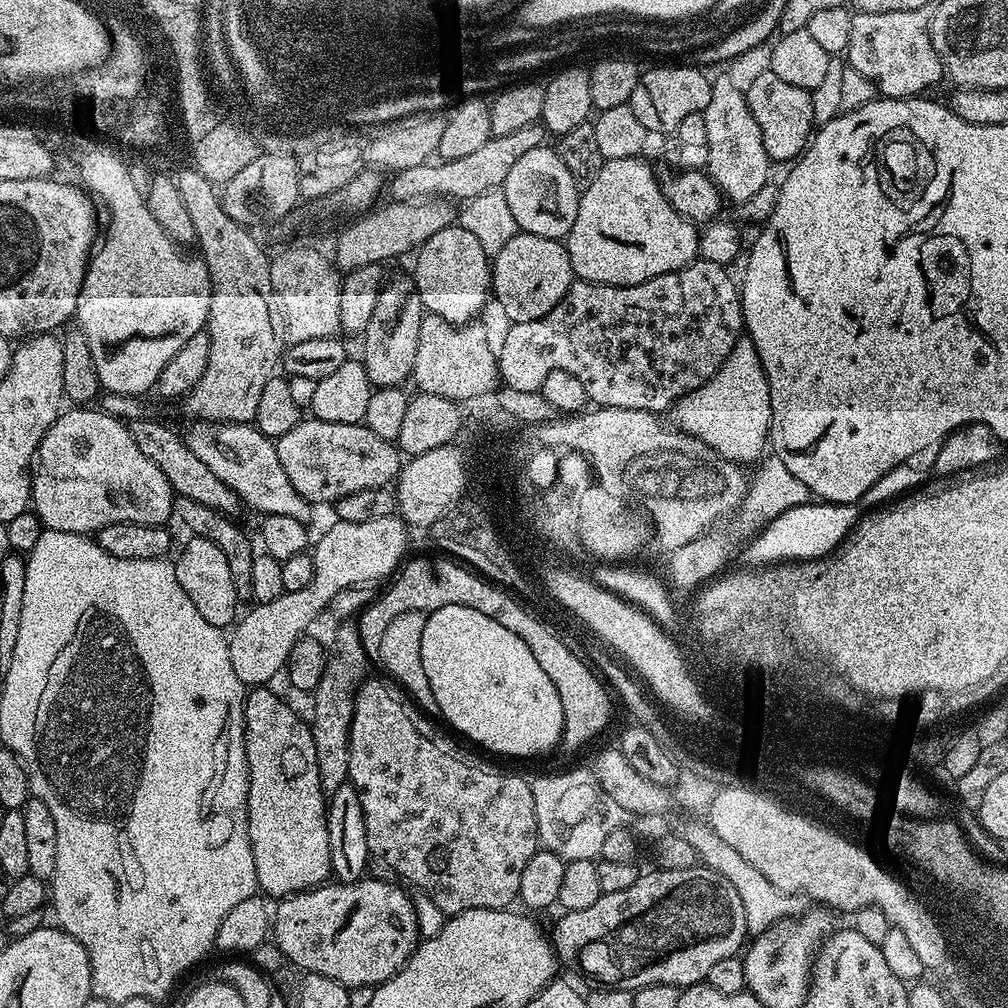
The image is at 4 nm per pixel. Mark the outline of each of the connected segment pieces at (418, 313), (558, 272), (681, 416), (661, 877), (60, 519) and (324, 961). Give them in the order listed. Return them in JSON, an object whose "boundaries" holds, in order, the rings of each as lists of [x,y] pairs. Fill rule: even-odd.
{"boundaries":[[[[411,275],[396,276],[381,287],[374,314],[362,334],[364,356],[362,363],[370,382],[376,388],[395,388],[403,385],[412,375],[412,367],[418,354],[418,330],[426,315],[424,303]]],[[[517,231],[502,246],[502,250],[491,261],[490,271],[491,295],[502,302],[502,307],[506,309],[506,318],[510,318],[513,324],[534,322],[550,314],[550,310],[558,306],[574,279],[568,249],[561,241],[522,231]]],[[[747,338],[738,341],[714,378],[683,396],[674,406],[675,412],[680,431],[706,442],[719,456],[741,466],[759,461],[770,440],[768,427],[772,424],[772,411],[770,386],[752,341]]],[[[697,866],[690,870],[660,868],[656,872],[637,875],[634,886],[618,890],[618,894],[600,893],[594,906],[586,910],[564,912],[561,920],[550,928],[552,947],[561,965],[577,964],[600,986],[635,990],[651,984],[669,984],[678,989],[707,981],[710,969],[721,958],[737,955],[745,947],[750,933],[742,898],[722,874]]],[[[72,406],[61,411],[57,420],[46,430],[36,451],[32,472],[31,511],[35,512],[45,529],[53,532],[79,532],[95,534],[102,526],[114,522],[134,522],[135,524],[169,523],[173,515],[174,493],[166,474],[138,450],[132,437],[132,429],[127,423],[115,420],[104,412],[95,412],[92,406]]],[[[356,880],[353,884],[328,882],[306,892],[293,892],[275,905],[274,919],[270,932],[276,936],[280,952],[292,964],[297,964],[304,972],[322,974],[334,978],[334,982],[351,990],[358,986],[379,986],[394,974],[412,957],[412,952],[421,939],[418,918],[416,917],[413,897],[399,888],[399,883],[391,884],[388,880]]]]}

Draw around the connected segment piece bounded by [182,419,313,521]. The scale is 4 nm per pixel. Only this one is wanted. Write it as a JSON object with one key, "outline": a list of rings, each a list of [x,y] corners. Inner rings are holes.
{"outline":[[[193,419],[192,425],[188,429],[183,429],[182,435],[185,442],[194,450],[194,455],[213,472],[234,494],[238,494],[241,505],[253,508],[254,511],[260,512],[264,516],[270,514],[287,514],[289,518],[298,518],[307,521],[308,515],[311,514],[313,505],[298,490],[294,490],[294,482],[286,478],[286,470],[282,470],[282,462],[278,462],[278,450],[274,443],[273,437],[263,436],[257,430],[255,423],[246,424],[219,424],[213,420]]]}

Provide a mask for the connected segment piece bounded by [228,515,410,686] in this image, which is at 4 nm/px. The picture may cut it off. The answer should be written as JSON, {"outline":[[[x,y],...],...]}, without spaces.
{"outline":[[[399,515],[374,518],[370,522],[336,520],[333,525],[321,534],[316,549],[315,544],[311,549],[314,578],[310,578],[310,586],[293,592],[284,591],[274,598],[274,602],[253,603],[252,609],[235,621],[228,636],[230,666],[234,666],[234,674],[238,674],[246,686],[267,685],[272,682],[268,680],[283,673],[290,650],[294,650],[294,642],[311,629],[308,627],[319,618],[320,611],[323,613],[327,609],[334,594],[347,588],[371,585],[371,580],[380,580],[383,576],[391,577],[401,567],[410,529]]]}

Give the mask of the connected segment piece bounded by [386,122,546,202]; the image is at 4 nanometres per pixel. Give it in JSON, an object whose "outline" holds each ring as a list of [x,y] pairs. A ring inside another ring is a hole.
{"outline":[[[540,122],[522,126],[522,130],[514,130],[514,134],[491,135],[486,142],[482,142],[482,146],[478,146],[478,150],[464,155],[463,158],[419,164],[410,170],[395,173],[389,179],[392,180],[389,184],[387,181],[386,192],[392,195],[389,197],[393,201],[415,201],[429,194],[447,194],[453,201],[467,202],[478,195],[503,189],[506,174],[510,174],[510,166],[514,166],[514,162],[518,162],[522,154],[530,154],[530,150],[541,147],[543,140],[540,139],[543,136],[546,136],[546,129]]]}

